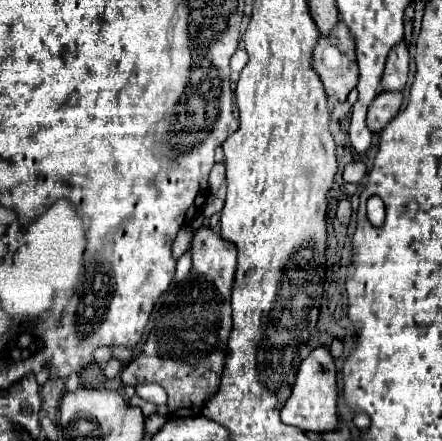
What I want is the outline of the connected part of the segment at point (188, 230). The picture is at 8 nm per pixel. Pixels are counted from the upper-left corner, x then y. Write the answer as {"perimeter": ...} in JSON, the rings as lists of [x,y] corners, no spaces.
{"perimeter":[[[185,225],[179,233],[177,233],[177,239],[173,243],[173,257],[179,259],[187,249],[191,249],[191,241],[193,241],[193,227],[191,225]]]}

